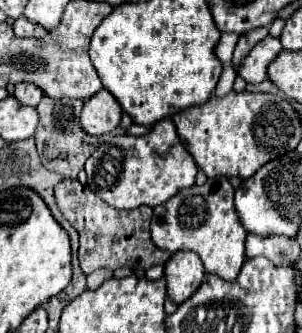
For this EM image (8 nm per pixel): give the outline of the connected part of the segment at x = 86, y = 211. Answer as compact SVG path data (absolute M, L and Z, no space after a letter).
M62 180L60 184L56 184L54 196L56 196L56 204L58 204L62 216L80 234L78 260L80 260L82 272L90 274L98 268L116 270L120 266L128 266L132 270L136 270L136 268L148 270L156 264L166 264L170 254L156 248L150 238L152 208L136 208L132 212L120 212L120 210L104 204L104 200L100 200L100 196L90 192L78 180Z

